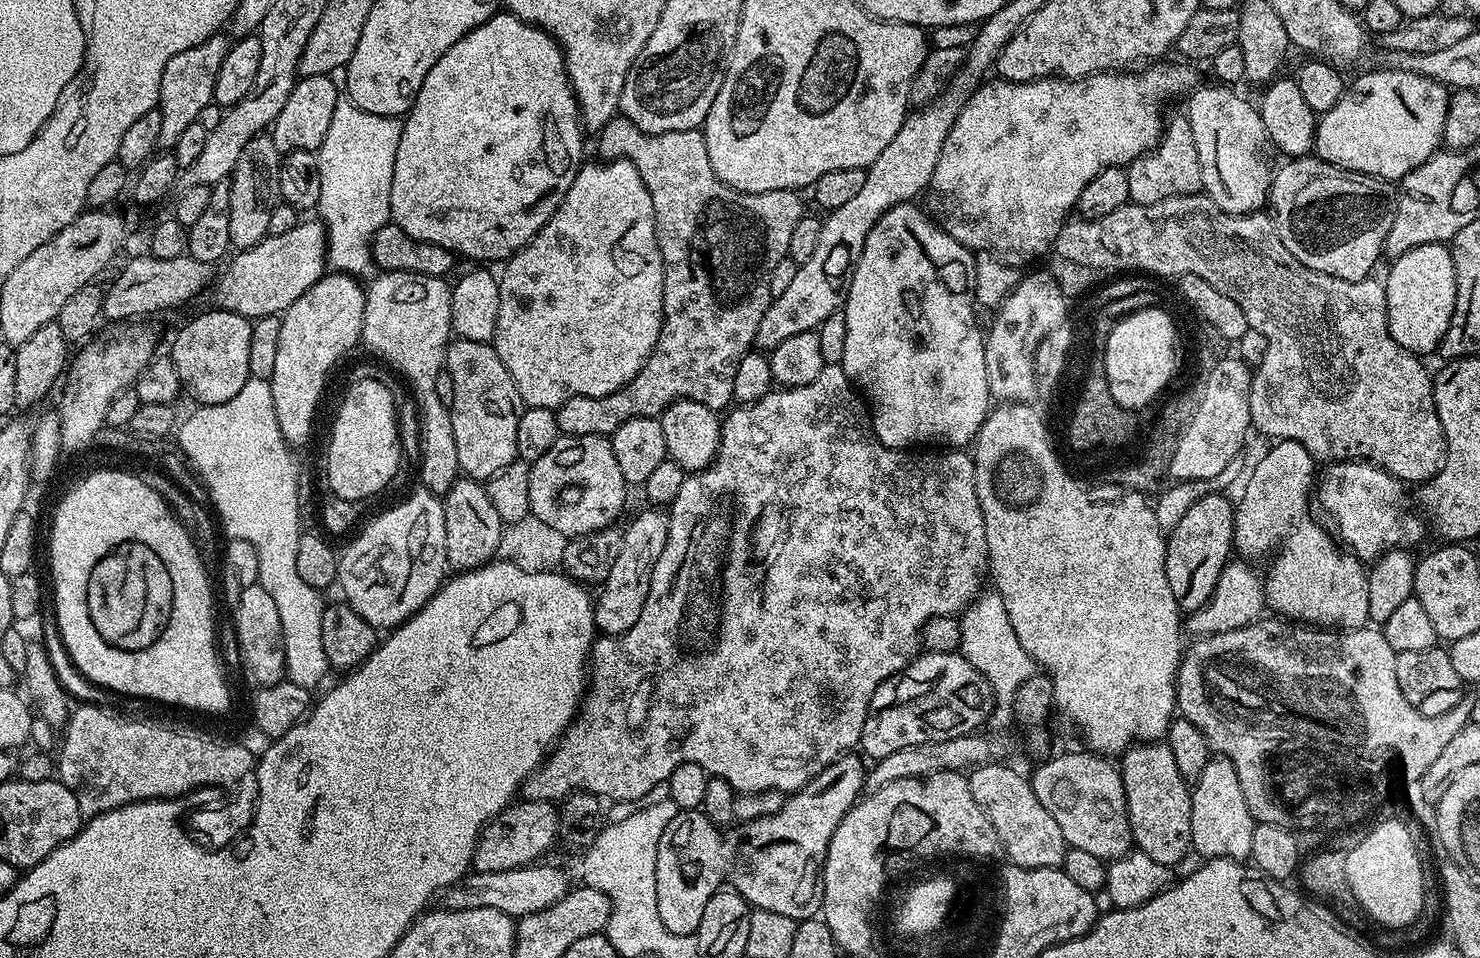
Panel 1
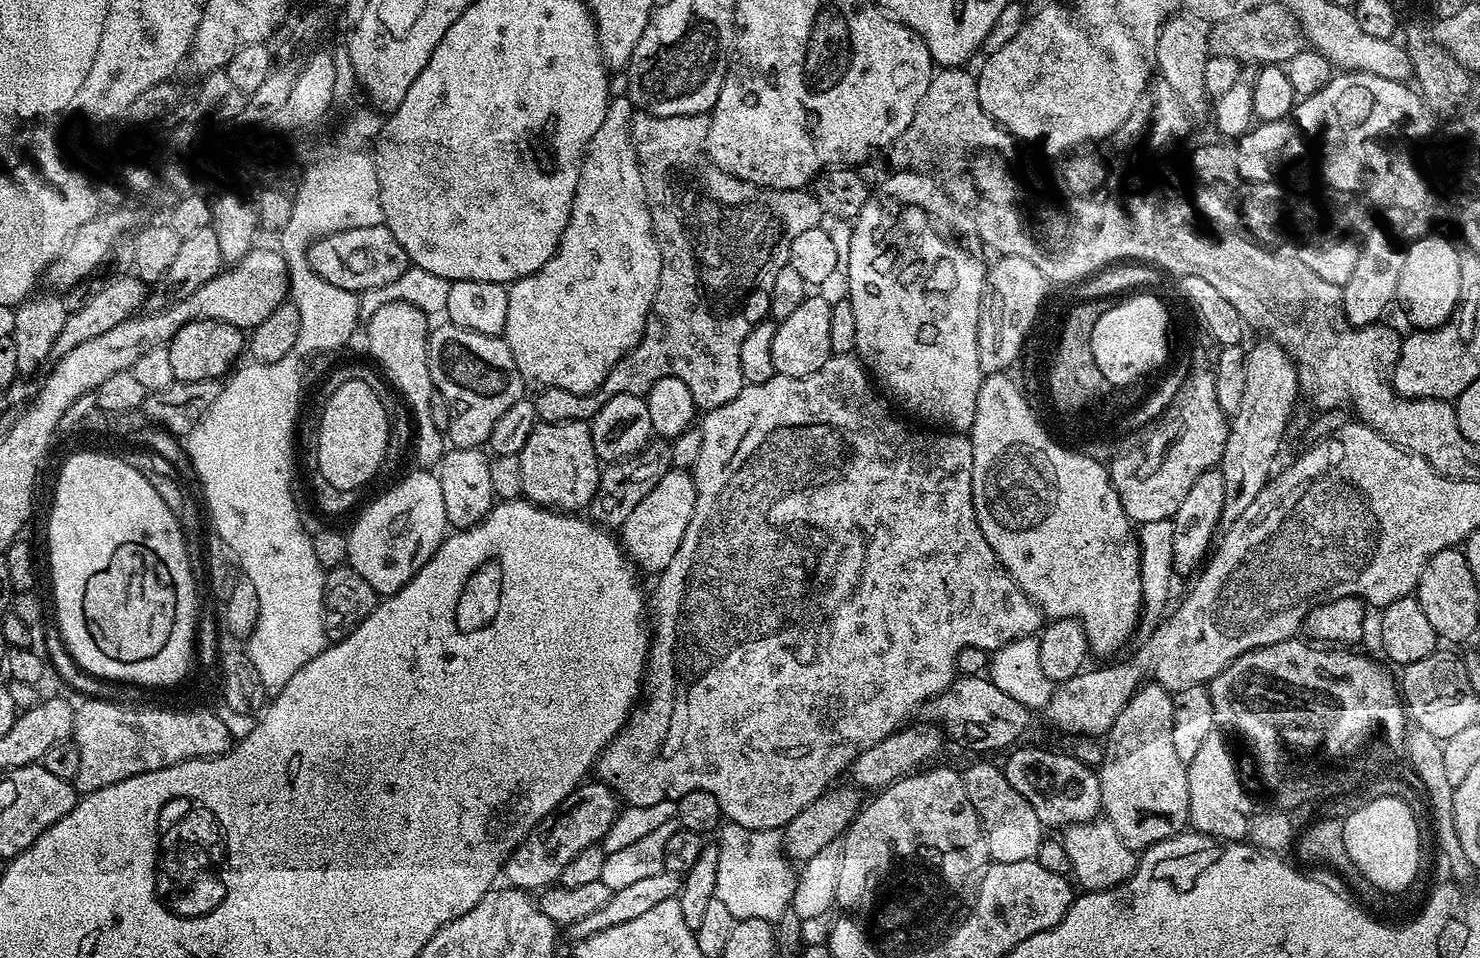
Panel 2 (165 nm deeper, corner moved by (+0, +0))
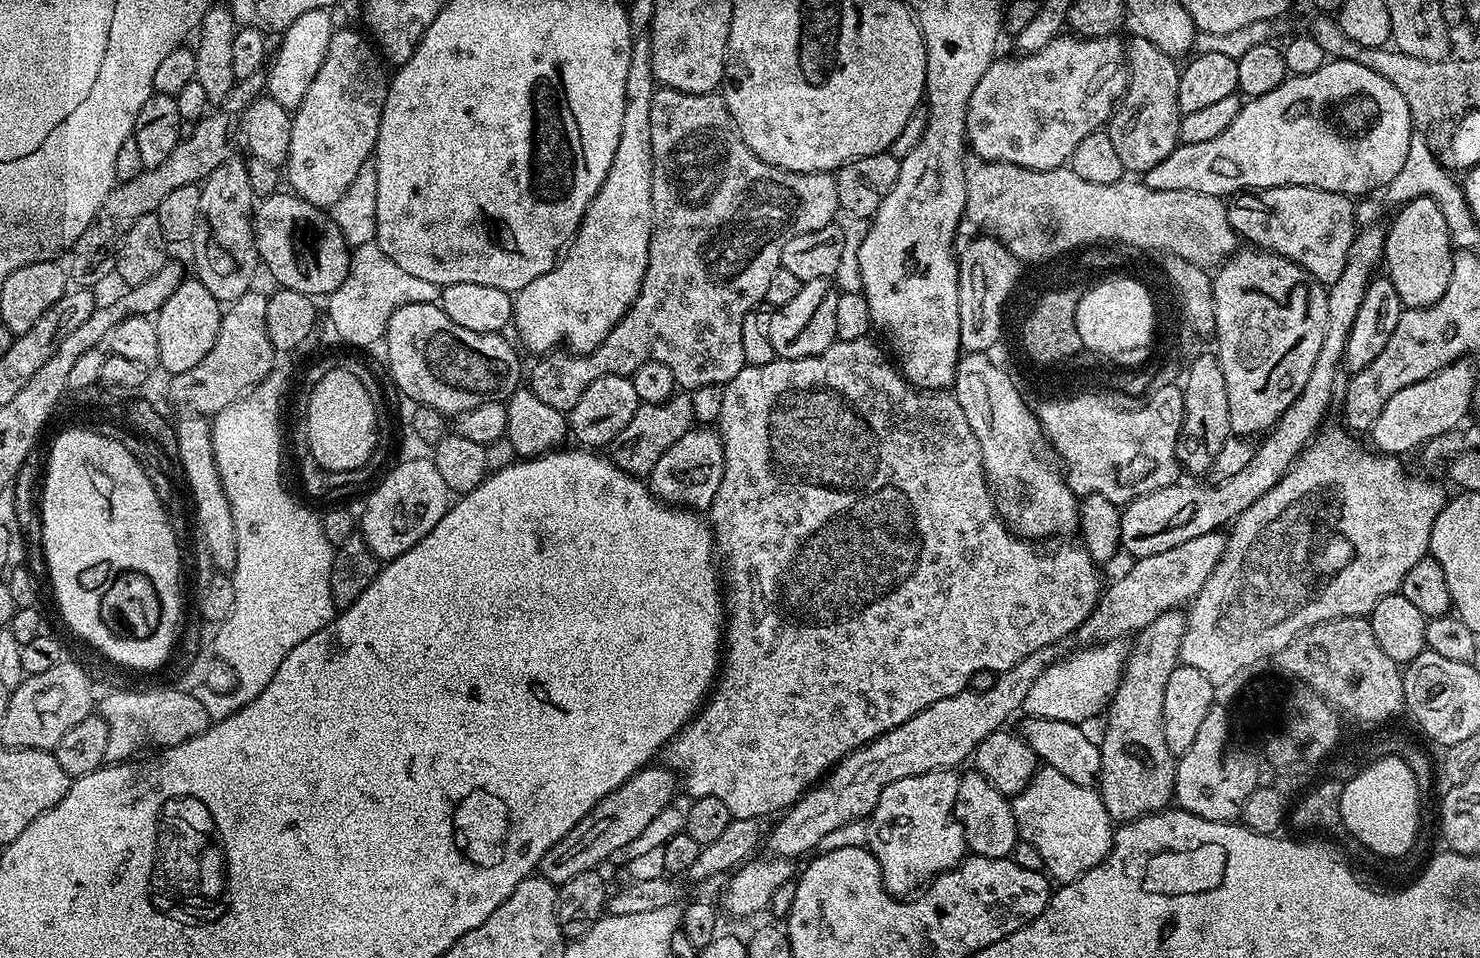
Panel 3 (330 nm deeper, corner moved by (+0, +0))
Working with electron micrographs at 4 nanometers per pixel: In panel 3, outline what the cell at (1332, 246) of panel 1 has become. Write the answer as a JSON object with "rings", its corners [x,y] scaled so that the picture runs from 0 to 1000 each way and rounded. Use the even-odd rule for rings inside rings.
{"rings":[[[870,192],[866,196],[841,198],[833,204],[829,210],[829,215],[831,236],[839,252],[844,251],[846,254],[844,256],[849,260],[862,263],[870,271],[874,271],[895,299],[904,294],[907,282],[909,282],[909,269],[912,265],[912,257],[917,244],[917,239],[915,237],[916,218],[911,206],[905,205],[903,200],[897,200],[893,196]]]}

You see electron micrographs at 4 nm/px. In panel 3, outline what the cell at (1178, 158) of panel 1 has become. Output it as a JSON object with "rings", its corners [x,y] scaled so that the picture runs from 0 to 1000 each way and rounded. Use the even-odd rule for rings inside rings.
{"rings":[[[765,38],[761,46],[762,64],[762,93],[757,101],[757,108],[747,130],[750,148],[753,148],[753,157],[755,165],[758,165],[758,173],[765,182],[776,180],[785,169],[785,165],[791,165],[792,158],[797,150],[798,116],[796,111],[796,81],[797,71],[793,59],[789,58],[780,44],[774,44],[774,40]]]}

